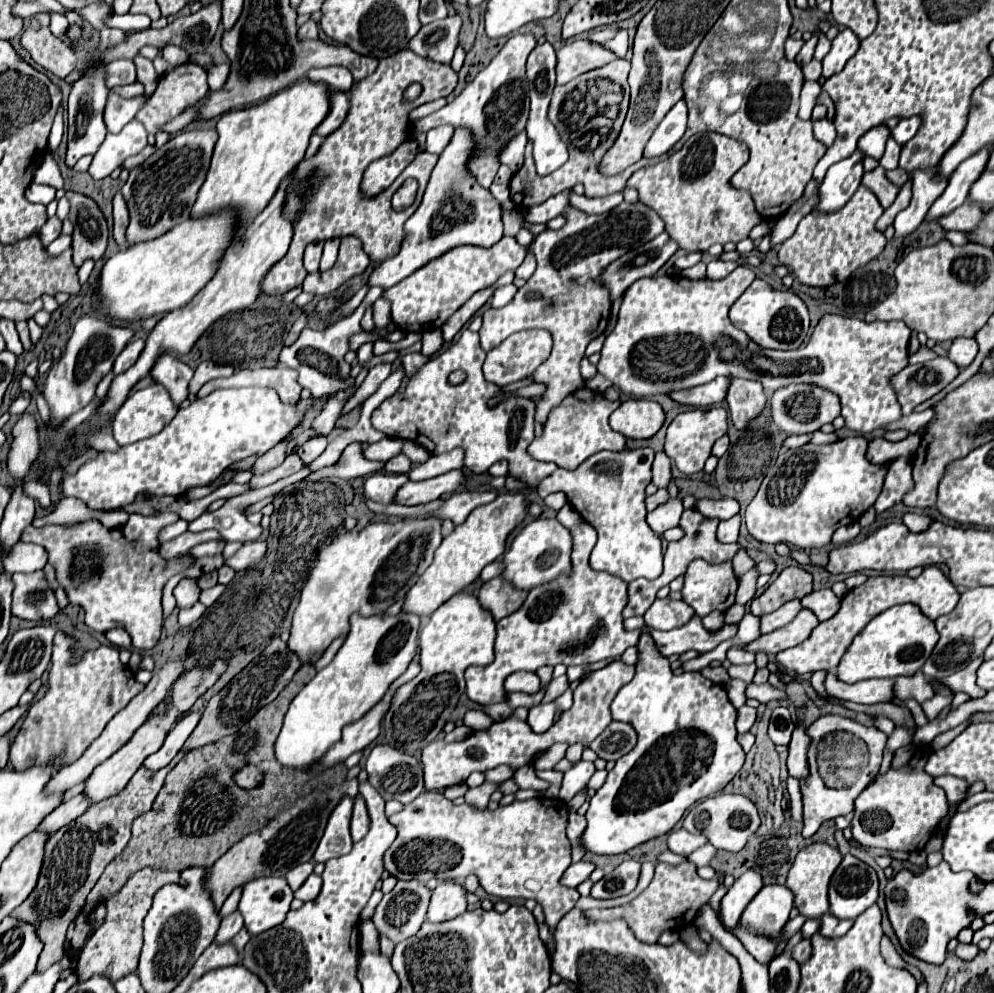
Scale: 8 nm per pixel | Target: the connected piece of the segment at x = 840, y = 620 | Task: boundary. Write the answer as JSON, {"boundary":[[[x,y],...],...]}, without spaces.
{"boundary":[[[930,565],[930,567],[924,567],[922,575],[912,579],[908,575],[876,575],[876,577],[870,577],[864,585],[848,591],[844,597],[842,597],[842,603],[840,603],[840,609],[834,617],[830,617],[828,621],[822,621],[814,631],[812,635],[802,641],[800,645],[796,647],[790,647],[790,649],[784,649],[776,655],[776,663],[780,667],[784,667],[786,671],[796,671],[800,675],[804,673],[814,673],[814,671],[820,671],[820,669],[826,669],[826,671],[836,671],[844,653],[848,651],[850,643],[854,641],[854,637],[882,611],[894,607],[894,605],[902,605],[902,603],[916,603],[920,605],[922,613],[928,615],[930,619],[938,619],[940,615],[946,615],[950,613],[956,603],[958,603],[958,589],[950,583],[950,579],[936,567],[936,565]]]}

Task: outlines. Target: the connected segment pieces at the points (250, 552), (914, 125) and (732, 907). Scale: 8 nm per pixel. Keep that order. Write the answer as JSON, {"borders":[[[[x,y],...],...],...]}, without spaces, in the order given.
{"borders":[[[[266,541],[244,543],[238,549],[238,553],[226,561],[226,565],[230,565],[234,571],[244,571],[246,567],[254,567],[266,555],[266,551],[268,551],[268,543]]],[[[908,117],[908,119],[902,119],[894,129],[892,129],[892,137],[904,145],[908,139],[912,139],[916,135],[916,131],[920,129],[920,123],[922,119],[920,117]]],[[[746,871],[740,879],[734,881],[734,885],[728,889],[728,893],[720,901],[720,923],[726,931],[734,929],[740,921],[742,911],[752,901],[752,897],[762,889],[762,875],[754,871]]]]}

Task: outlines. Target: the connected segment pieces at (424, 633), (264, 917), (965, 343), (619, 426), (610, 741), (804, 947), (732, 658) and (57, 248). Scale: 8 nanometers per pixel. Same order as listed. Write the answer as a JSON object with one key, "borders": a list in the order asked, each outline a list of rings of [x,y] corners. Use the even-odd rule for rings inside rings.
{"borders":[[[[458,593],[452,599],[448,599],[446,603],[442,603],[428,619],[428,623],[422,627],[420,631],[420,643],[418,643],[418,655],[420,655],[420,667],[422,671],[408,683],[404,683],[402,687],[396,689],[392,703],[384,715],[382,721],[382,731],[384,731],[384,739],[388,745],[404,751],[404,753],[414,753],[420,751],[422,747],[426,747],[428,743],[432,743],[444,729],[446,721],[450,719],[452,711],[458,705],[458,699],[462,693],[466,693],[466,679],[464,679],[464,671],[470,665],[490,665],[494,659],[494,619],[492,615],[488,615],[488,611],[484,611],[478,603],[478,599],[474,595],[466,595],[466,593]]],[[[266,877],[244,885],[238,911],[244,917],[244,927],[250,935],[258,935],[286,919],[294,895],[286,879]]],[[[958,337],[952,341],[952,347],[948,351],[948,359],[954,361],[960,367],[968,367],[974,357],[978,355],[978,343],[974,337]]],[[[628,399],[610,415],[610,427],[628,439],[650,439],[664,423],[660,403],[650,399]]],[[[612,721],[592,743],[590,749],[606,761],[616,761],[636,745],[636,731],[628,723]]],[[[802,939],[802,941],[794,947],[794,959],[796,959],[798,963],[806,963],[806,959],[810,959],[810,955],[812,955],[812,943],[810,943],[810,939]]],[[[730,647],[728,649],[728,661],[732,663],[732,665],[748,665],[748,663],[754,663],[754,653],[750,653],[750,651],[744,651],[744,649],[740,649],[740,647]]],[[[61,235],[46,248],[46,251],[51,256],[58,255],[70,247],[71,242],[71,236]]]]}

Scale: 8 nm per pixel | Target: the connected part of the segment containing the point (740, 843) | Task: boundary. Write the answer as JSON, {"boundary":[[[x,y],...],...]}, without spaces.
{"boundary":[[[714,795],[708,797],[694,807],[690,807],[688,815],[684,817],[684,829],[690,833],[702,833],[716,849],[724,851],[740,851],[748,839],[760,827],[760,817],[754,803],[744,795]]]}

